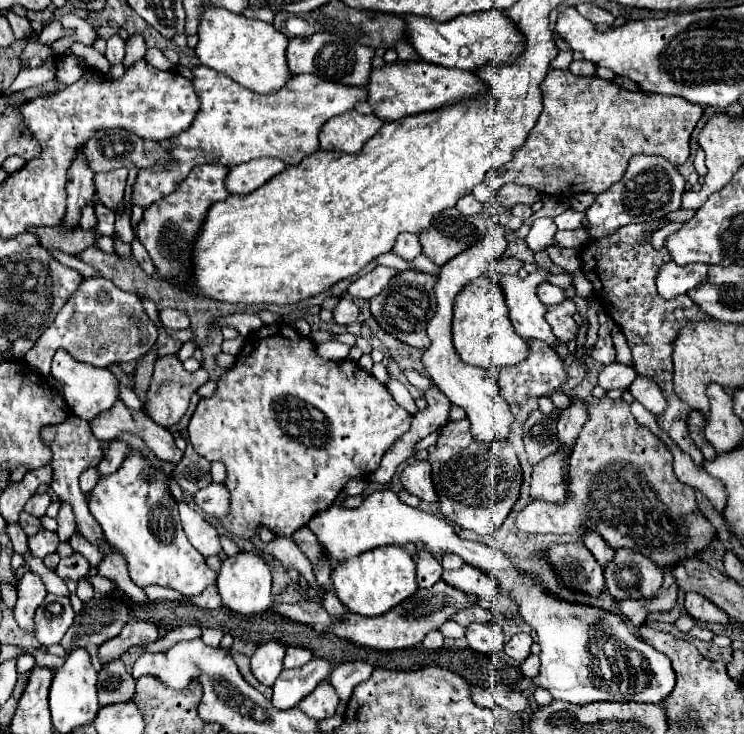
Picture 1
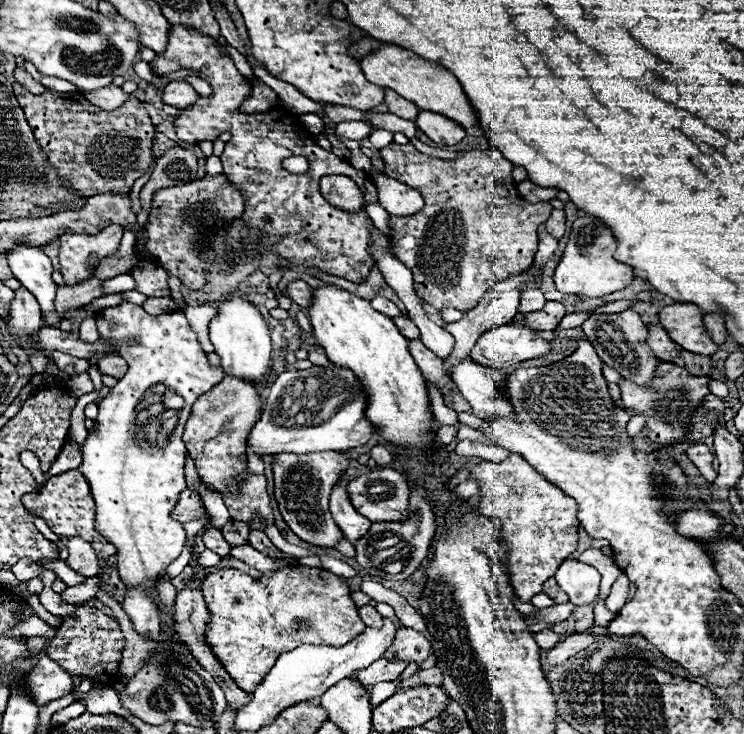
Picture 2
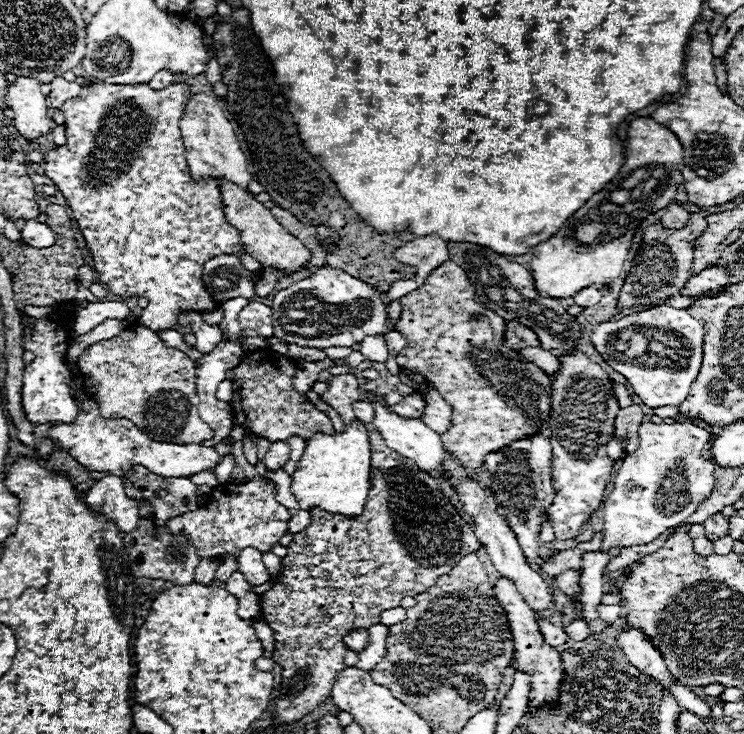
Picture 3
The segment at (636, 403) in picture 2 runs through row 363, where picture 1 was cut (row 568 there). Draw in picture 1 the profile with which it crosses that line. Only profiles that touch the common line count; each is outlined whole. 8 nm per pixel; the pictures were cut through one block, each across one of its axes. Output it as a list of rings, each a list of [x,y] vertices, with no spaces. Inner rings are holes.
[[[588,396],[582,400],[588,412],[588,420],[584,422],[576,446],[570,458],[570,498],[564,506],[547,502],[532,502],[524,506],[516,516],[516,528],[528,534],[574,534],[580,536],[584,530],[596,530],[612,548],[632,548],[648,556],[656,566],[664,570],[664,584],[658,594],[647,599],[618,600],[617,607],[632,620],[632,626],[642,626],[648,614],[656,610],[670,610],[676,604],[678,588],[670,568],[686,556],[696,556],[704,550],[716,536],[714,526],[704,518],[694,500],[694,490],[682,484],[672,470],[672,454],[662,442],[642,424],[634,420],[630,414],[630,406],[624,400],[596,398]]]

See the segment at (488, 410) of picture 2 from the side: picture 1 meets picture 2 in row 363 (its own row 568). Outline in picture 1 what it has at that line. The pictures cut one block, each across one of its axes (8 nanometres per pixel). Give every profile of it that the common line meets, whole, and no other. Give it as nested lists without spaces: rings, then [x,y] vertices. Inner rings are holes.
[[[464,564],[464,568],[458,568],[458,570],[444,570],[442,580],[464,594],[476,596],[480,604],[488,612],[492,612],[498,592],[496,592],[496,584],[492,584],[492,580],[484,576],[484,572],[476,572],[476,568],[472,568],[470,564]]]

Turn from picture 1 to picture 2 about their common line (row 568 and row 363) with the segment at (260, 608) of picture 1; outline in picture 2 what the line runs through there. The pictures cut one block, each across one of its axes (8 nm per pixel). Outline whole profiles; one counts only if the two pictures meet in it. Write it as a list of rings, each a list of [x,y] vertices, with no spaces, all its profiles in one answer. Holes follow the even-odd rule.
[[[228,298],[218,302],[218,316],[210,322],[210,340],[214,352],[220,356],[220,366],[226,376],[240,378],[244,382],[260,382],[270,366],[270,332],[252,302],[242,298]]]

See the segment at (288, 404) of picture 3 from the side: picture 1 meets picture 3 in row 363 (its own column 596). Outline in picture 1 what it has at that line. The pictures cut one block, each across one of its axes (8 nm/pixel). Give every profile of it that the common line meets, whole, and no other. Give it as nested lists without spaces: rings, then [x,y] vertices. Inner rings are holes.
[[[628,224],[628,228],[620,228],[620,232],[614,232],[604,240],[588,242],[588,246],[584,246],[580,254],[582,272],[594,284],[594,294],[600,298],[606,314],[620,326],[622,334],[626,336],[626,342],[632,350],[632,364],[636,374],[654,380],[666,398],[666,410],[656,416],[660,430],[668,434],[668,438],[674,440],[674,444],[682,452],[690,454],[698,468],[702,468],[704,456],[688,436],[686,418],[690,408],[672,390],[670,342],[688,320],[708,320],[710,316],[706,312],[700,312],[700,308],[696,308],[696,304],[686,294],[678,296],[676,300],[660,300],[654,278],[660,266],[670,262],[670,256],[666,248],[654,250],[650,246],[650,236],[644,236],[650,226],[652,224]]]

